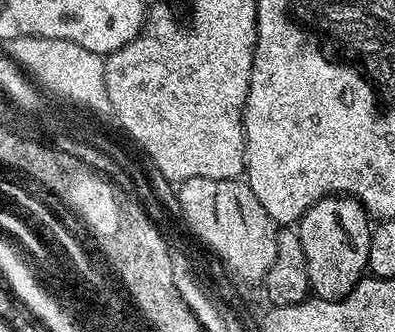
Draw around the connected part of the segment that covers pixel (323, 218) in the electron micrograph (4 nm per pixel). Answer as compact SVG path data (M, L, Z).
M330 196L319 199L301 218L299 233L309 272L309 289L323 300L345 298L366 277L371 252L371 215L355 198Z

